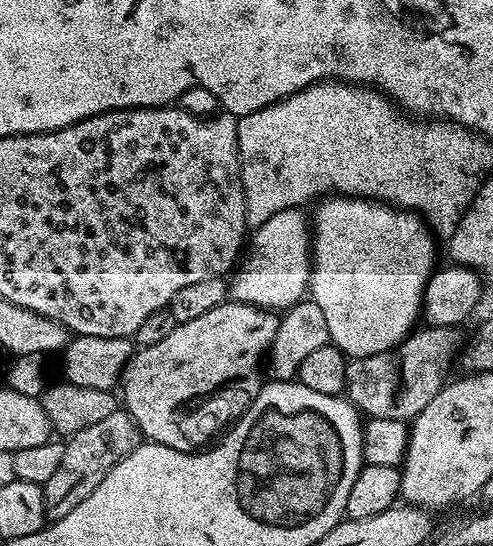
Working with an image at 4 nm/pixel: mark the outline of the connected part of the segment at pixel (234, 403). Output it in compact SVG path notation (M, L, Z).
M226 301L218 305L218 309L210 309L210 313L197 317L195 321L176 324L174 331L162 341L139 348L128 360L122 376L123 410L128 412L147 442L193 453L207 448L221 432L244 414L259 393L262 386L262 364L268 346L274 341L274 333L278 333L279 324L275 312L235 301Z

